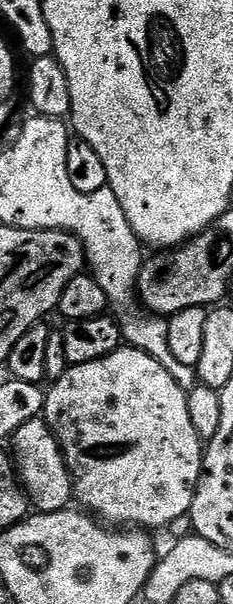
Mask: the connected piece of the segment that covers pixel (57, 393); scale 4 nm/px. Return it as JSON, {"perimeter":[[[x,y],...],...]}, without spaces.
{"perimeter":[[[122,345],[117,348],[115,353],[103,357],[99,361],[87,361],[66,366],[64,373],[59,378],[52,380],[51,386],[53,388],[48,388],[45,396],[43,418],[61,447],[66,465],[72,475],[73,494],[76,502],[82,503],[78,503],[82,508],[88,509],[94,516],[104,520],[106,524],[140,525],[145,529],[150,529],[149,527],[167,529],[179,517],[188,515],[203,470],[203,440],[199,437],[199,433],[195,433],[195,425],[191,425],[191,413],[187,409],[186,388],[180,387],[175,381],[175,377],[171,377],[171,373],[167,373],[167,369],[163,369],[163,365],[159,365],[159,361],[155,361],[155,357],[143,353],[137,347]]]}

